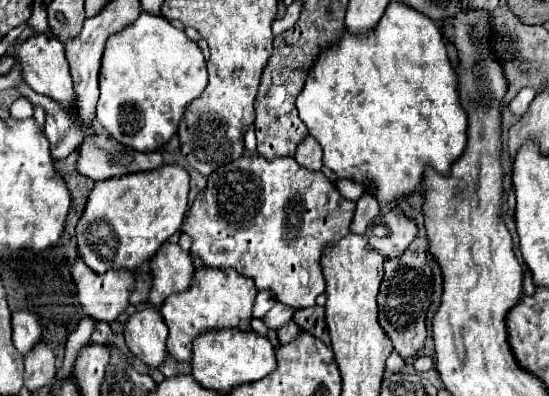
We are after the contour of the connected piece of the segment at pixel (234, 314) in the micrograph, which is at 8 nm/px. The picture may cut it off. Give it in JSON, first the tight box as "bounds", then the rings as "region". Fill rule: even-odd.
{"bounds":[162,267,258,363],"region":[[[202,267],[196,271],[196,281],[192,289],[184,293],[176,293],[164,301],[162,317],[170,329],[168,337],[168,353],[182,363],[190,363],[192,359],[192,343],[196,337],[216,331],[216,329],[238,329],[238,331],[252,331],[250,321],[254,301],[258,289],[250,277],[240,275],[234,269],[212,269]]]}

